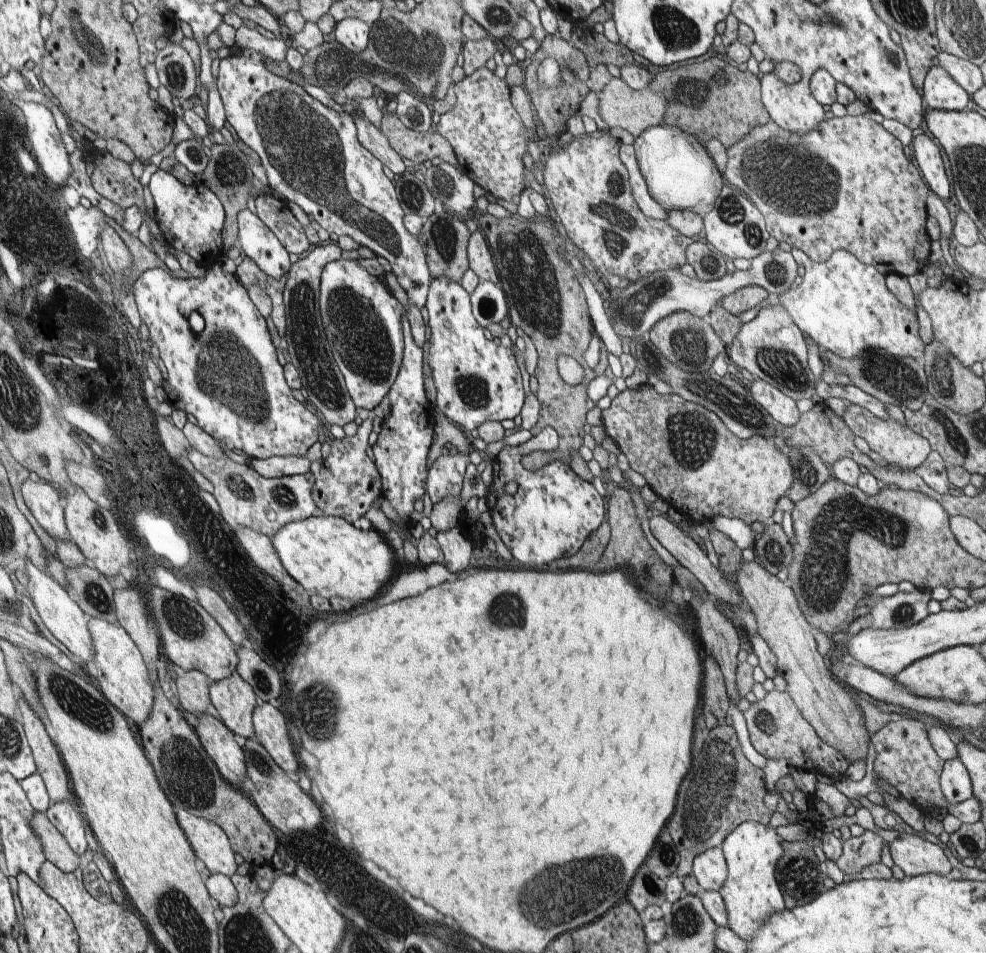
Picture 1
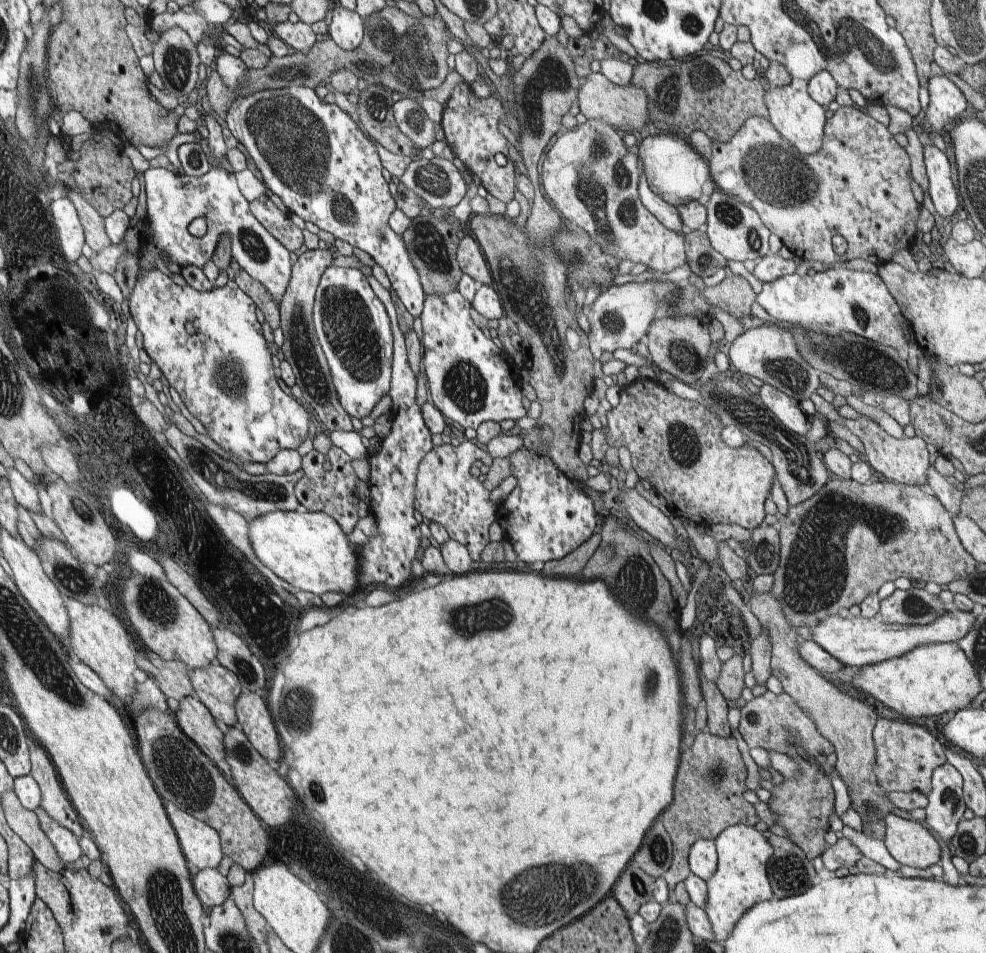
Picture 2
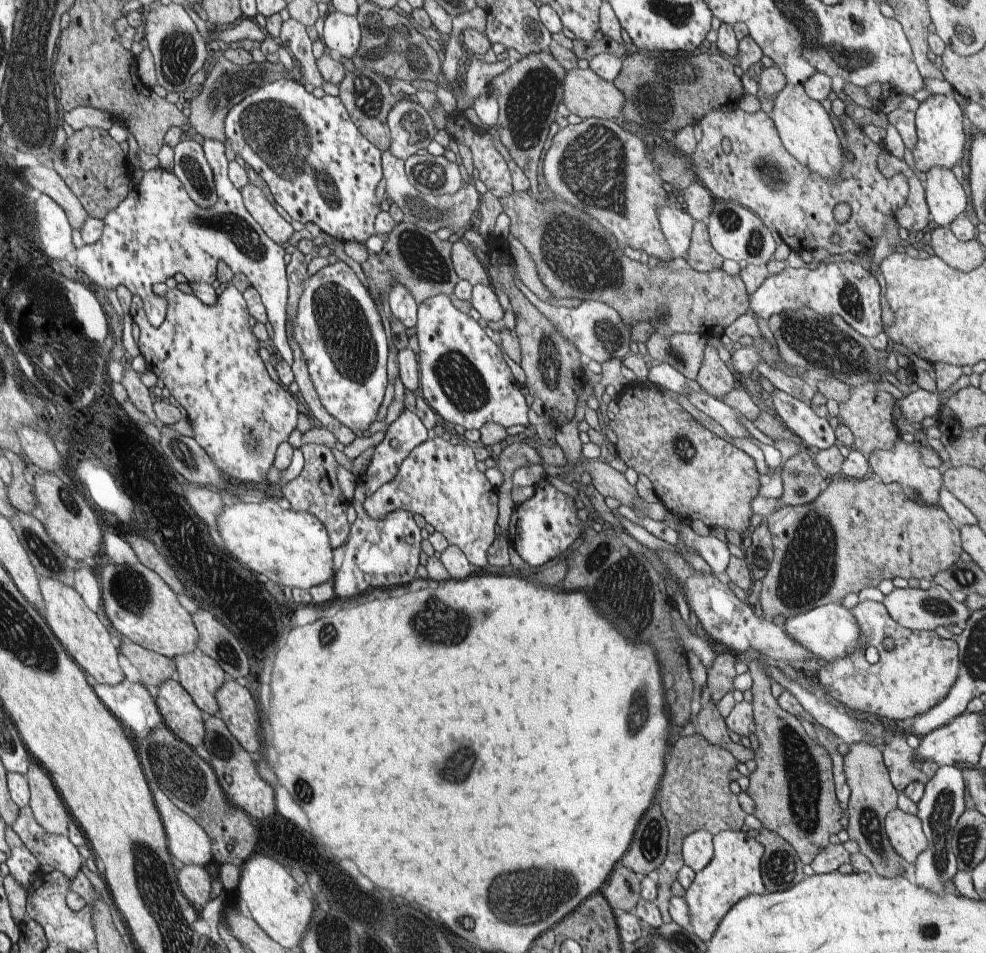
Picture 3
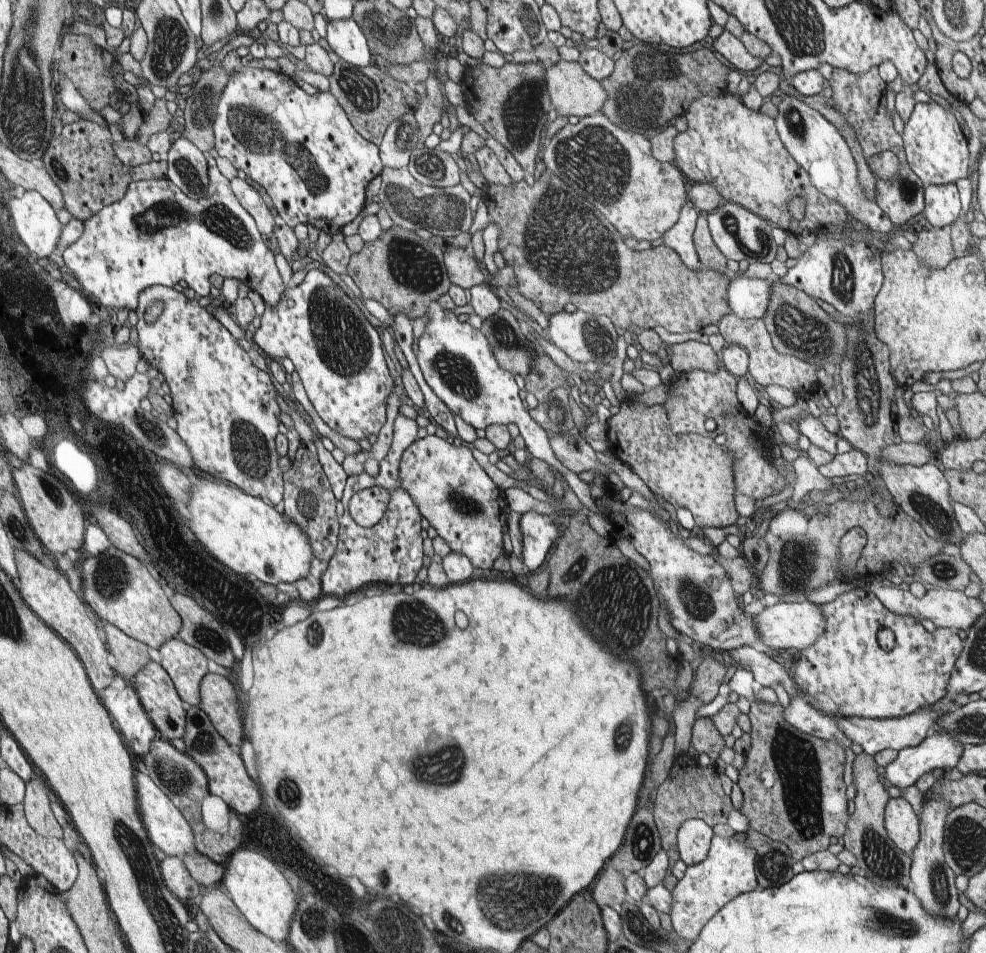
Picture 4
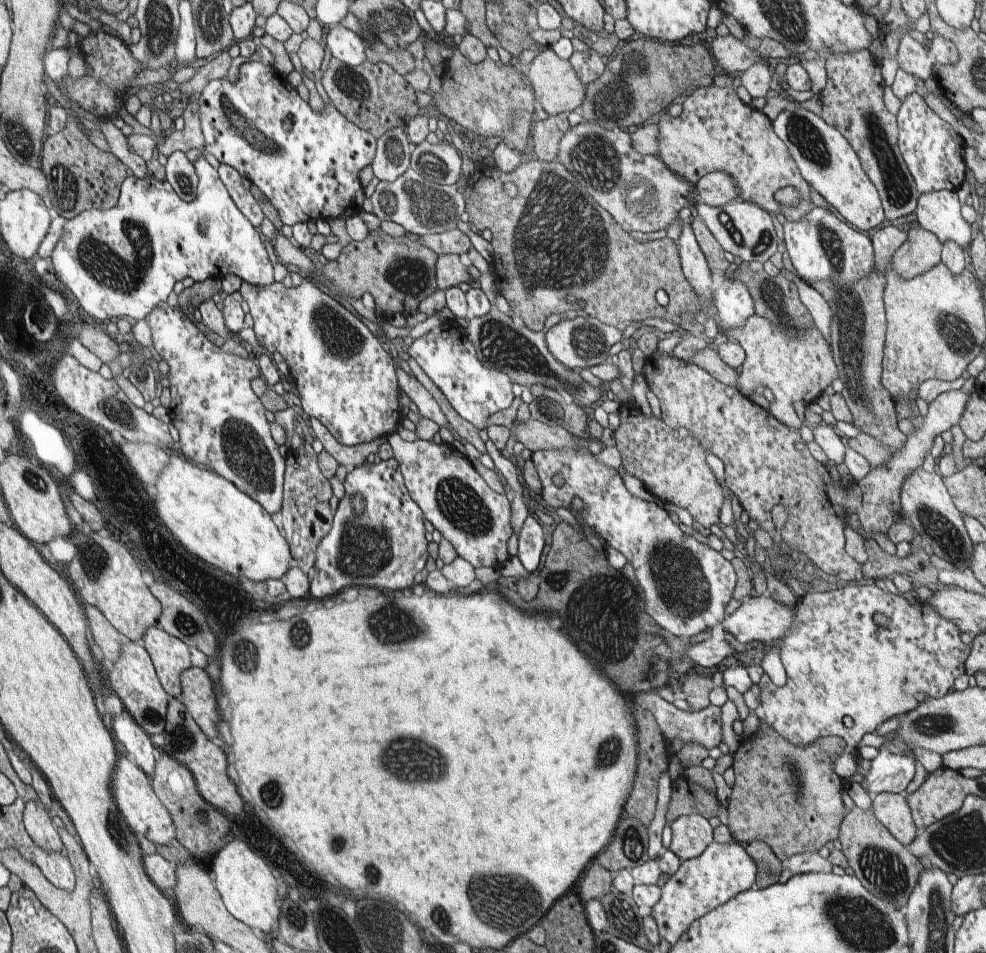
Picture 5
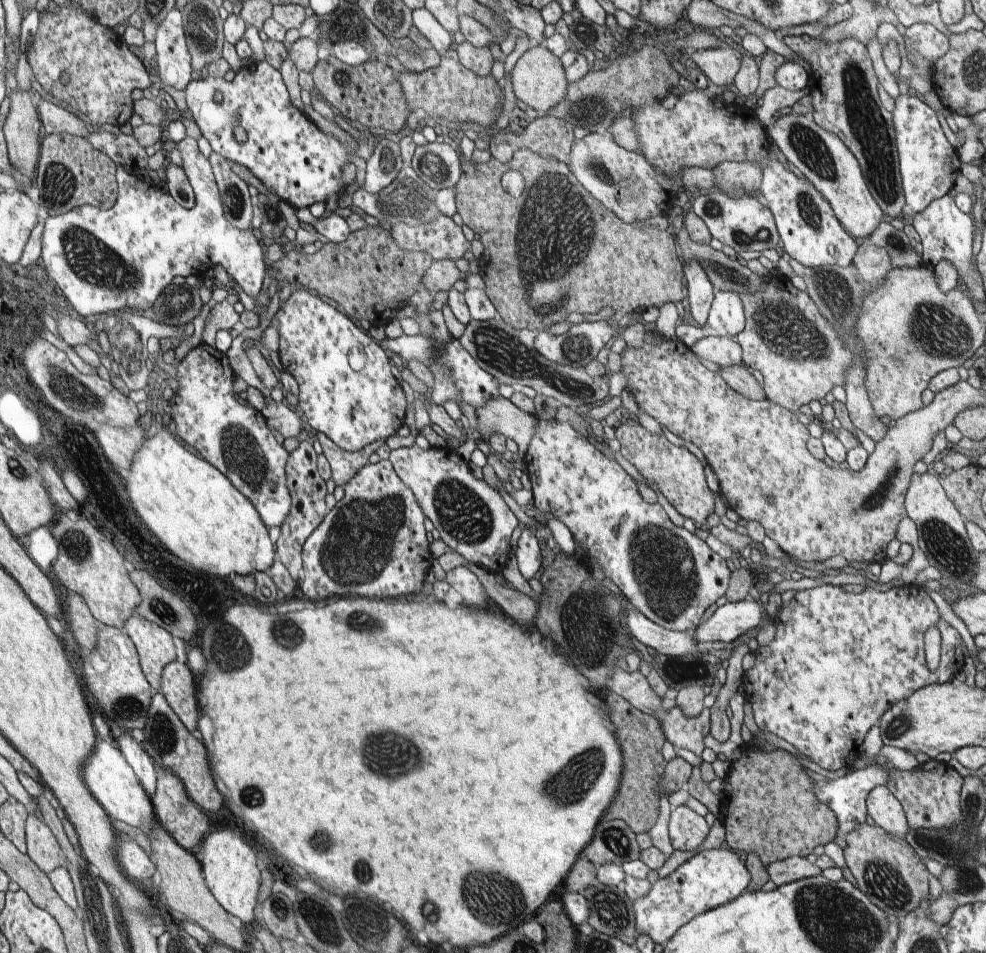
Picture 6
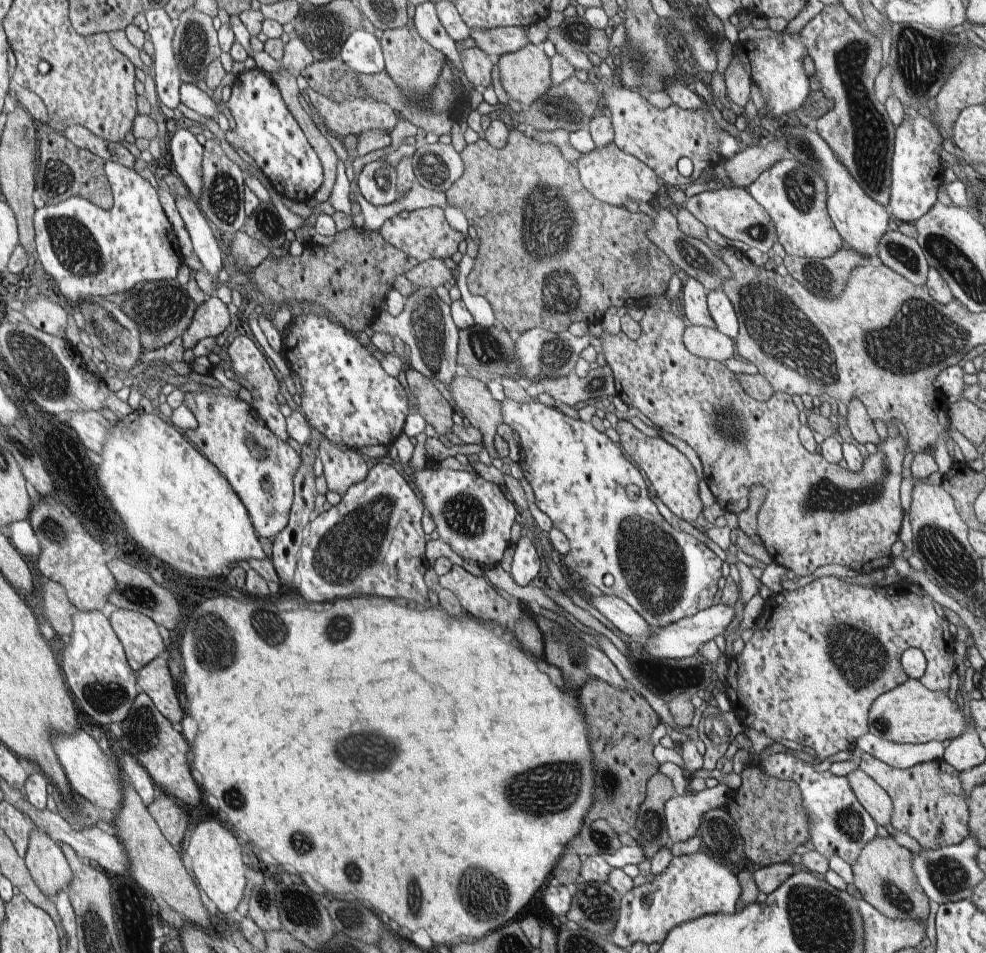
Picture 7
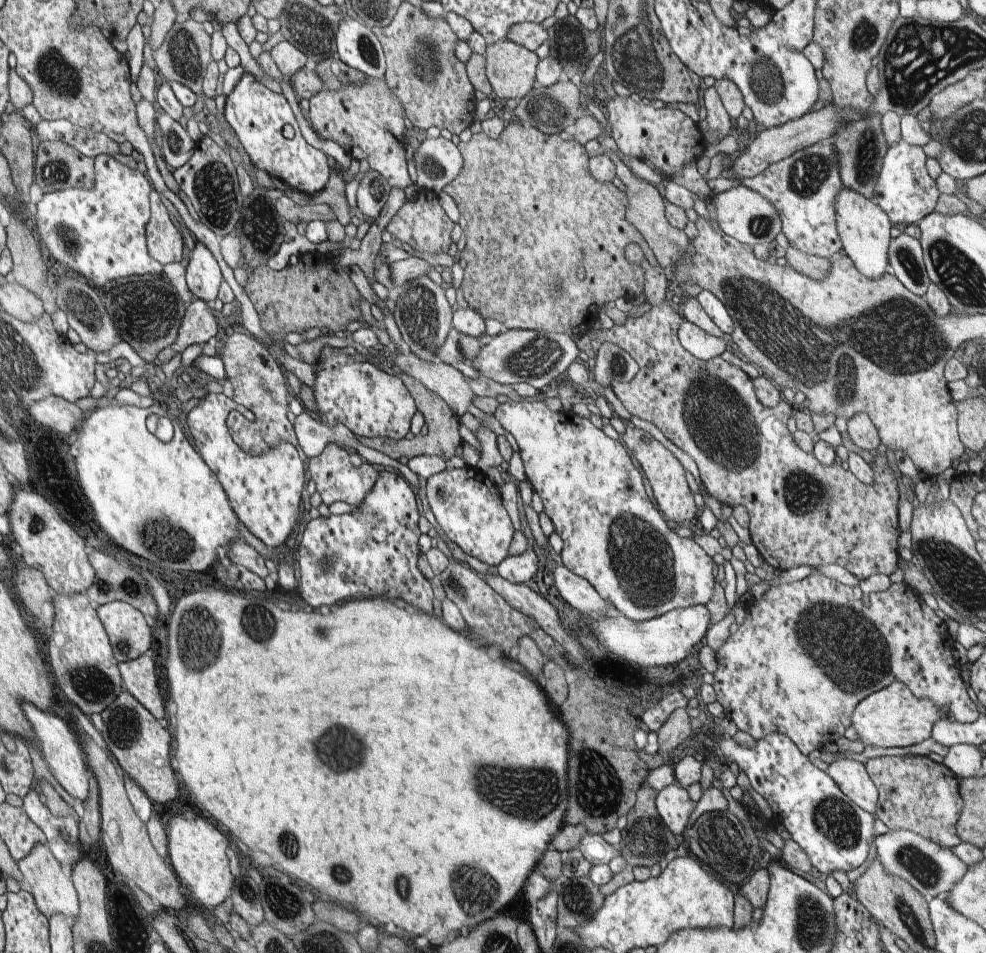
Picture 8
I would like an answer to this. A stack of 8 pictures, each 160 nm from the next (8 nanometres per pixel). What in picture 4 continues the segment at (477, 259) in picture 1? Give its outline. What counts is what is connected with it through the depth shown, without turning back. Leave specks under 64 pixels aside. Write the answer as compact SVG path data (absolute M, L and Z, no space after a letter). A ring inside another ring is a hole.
M447 246L444 251L445 270L455 285L471 289L474 285L484 284L484 272L464 247Z

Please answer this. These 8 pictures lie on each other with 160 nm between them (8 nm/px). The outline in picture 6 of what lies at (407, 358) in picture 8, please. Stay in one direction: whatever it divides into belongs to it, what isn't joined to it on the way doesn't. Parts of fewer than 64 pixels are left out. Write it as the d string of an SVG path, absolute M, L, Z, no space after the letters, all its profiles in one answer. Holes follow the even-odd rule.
M502 396L490 398L486 406L476 410L476 416L482 440L488 443L492 434L502 434L516 442L521 456L524 456L534 434L537 434L536 416L523 412Z

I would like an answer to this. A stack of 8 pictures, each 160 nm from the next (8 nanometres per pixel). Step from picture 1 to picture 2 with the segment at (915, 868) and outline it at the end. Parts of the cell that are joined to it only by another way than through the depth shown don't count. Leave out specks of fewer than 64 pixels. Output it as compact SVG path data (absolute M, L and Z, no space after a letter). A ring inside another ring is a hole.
M888 813L884 816L884 823L883 841L896 862L920 870L940 864L940 844L918 821Z

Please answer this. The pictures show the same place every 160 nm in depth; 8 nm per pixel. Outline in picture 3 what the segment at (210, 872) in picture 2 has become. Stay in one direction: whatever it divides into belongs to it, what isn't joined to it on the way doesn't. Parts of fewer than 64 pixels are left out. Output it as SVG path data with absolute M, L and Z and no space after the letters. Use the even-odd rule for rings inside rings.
M184 866L178 871L178 884L182 894L194 904L194 908L202 909L211 899L212 876L205 866Z

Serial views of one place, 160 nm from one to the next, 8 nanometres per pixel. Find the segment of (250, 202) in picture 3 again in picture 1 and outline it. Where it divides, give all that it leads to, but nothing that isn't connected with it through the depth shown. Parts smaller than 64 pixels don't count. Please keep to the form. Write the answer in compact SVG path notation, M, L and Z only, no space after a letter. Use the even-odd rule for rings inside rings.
M260 194L255 198L255 205L260 220L272 230L290 254L303 256L312 248L304 227L292 215L286 202L270 194Z

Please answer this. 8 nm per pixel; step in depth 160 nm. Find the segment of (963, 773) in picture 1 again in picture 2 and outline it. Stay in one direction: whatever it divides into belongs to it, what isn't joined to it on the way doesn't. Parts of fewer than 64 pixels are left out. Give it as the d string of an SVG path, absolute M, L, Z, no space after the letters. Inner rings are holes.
M946 762L934 770L931 783L933 787L928 795L925 820L947 844L954 836L966 808L963 778L959 770Z

